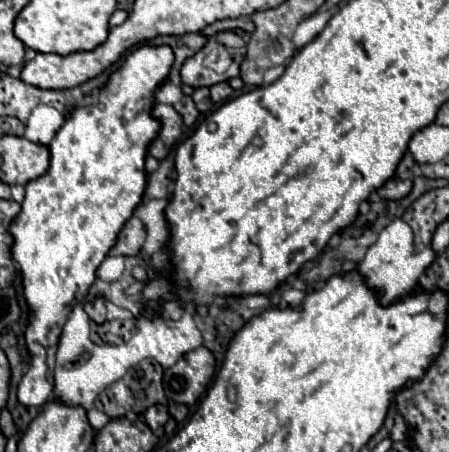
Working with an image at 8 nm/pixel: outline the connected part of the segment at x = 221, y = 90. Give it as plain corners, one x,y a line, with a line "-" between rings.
224,81
224,83
220,83
220,85
212,85
210,87
210,93
212,93
212,101
214,103
222,103
222,101
226,101
230,95
232,95
232,87

